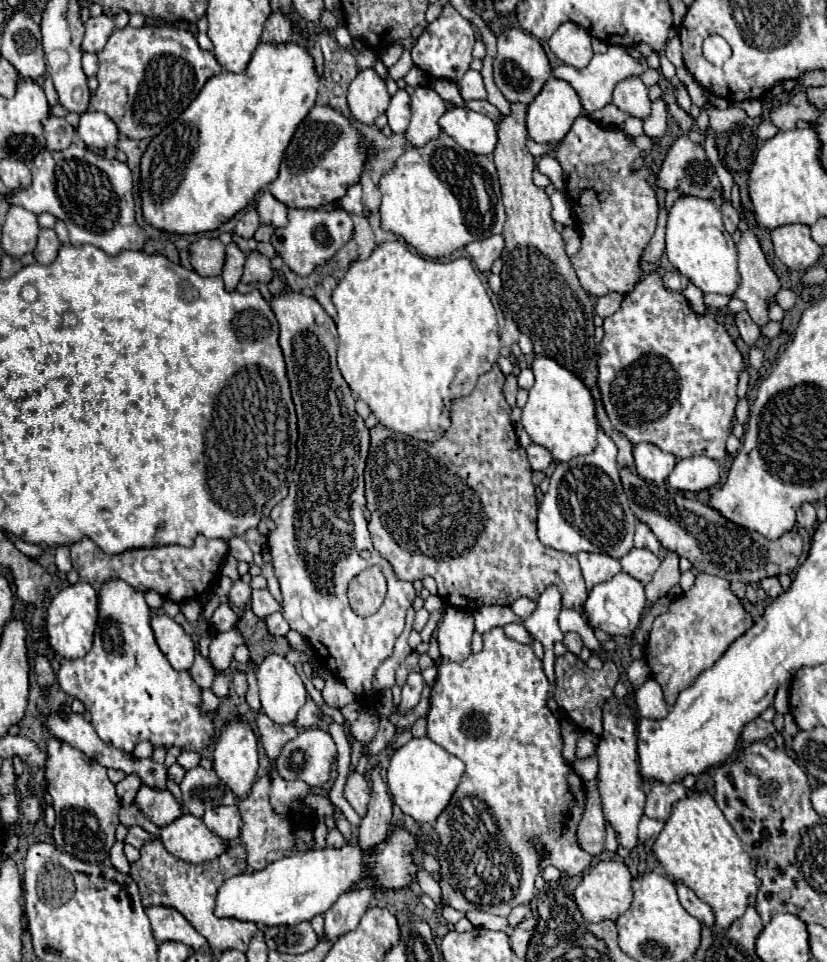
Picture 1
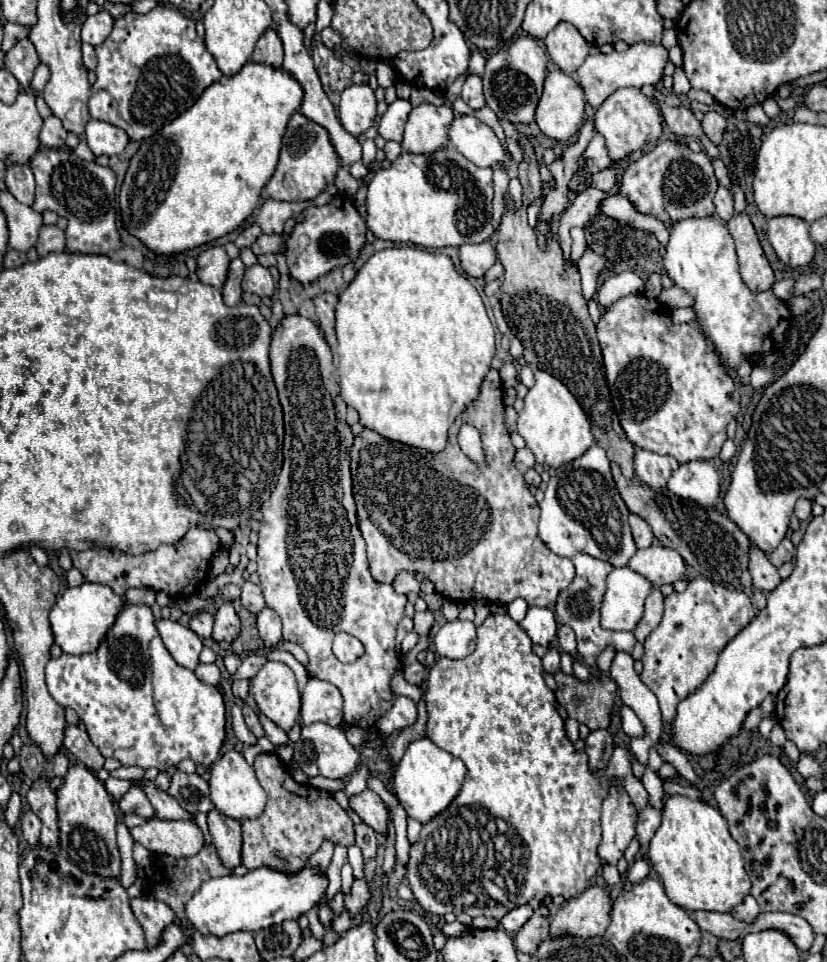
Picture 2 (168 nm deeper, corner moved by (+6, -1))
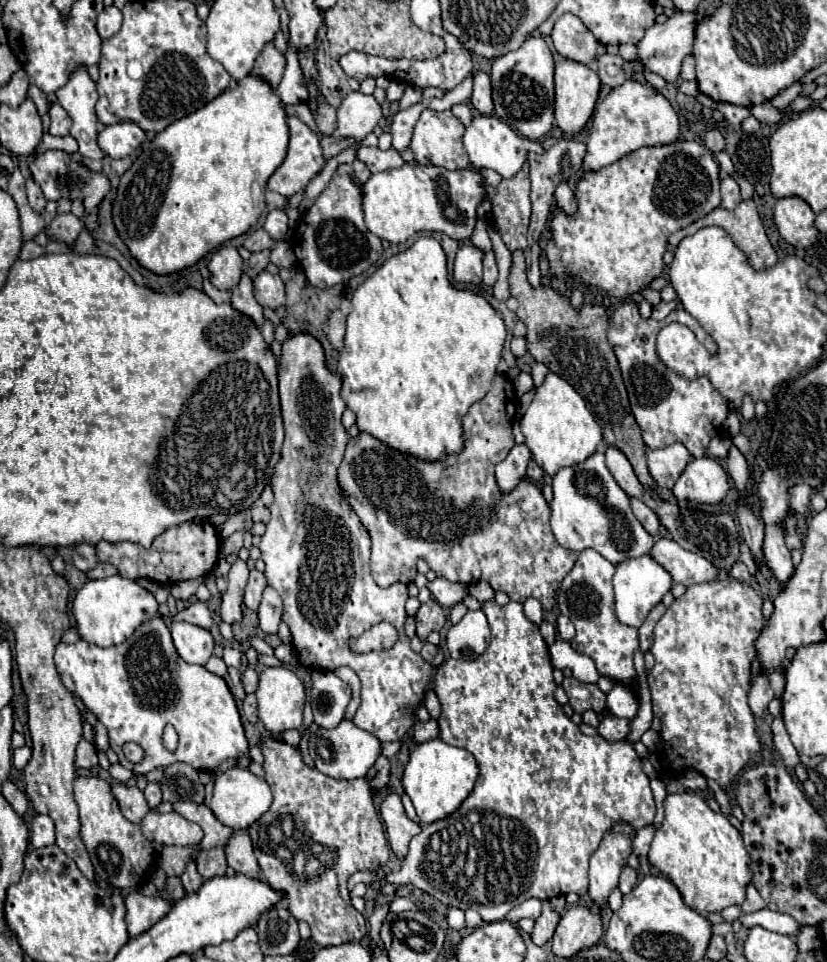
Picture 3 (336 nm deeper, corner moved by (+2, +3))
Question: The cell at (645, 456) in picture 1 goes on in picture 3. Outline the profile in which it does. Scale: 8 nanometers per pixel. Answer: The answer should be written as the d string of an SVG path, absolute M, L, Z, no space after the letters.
M673 443L663 449L647 449L647 463L651 477L663 489L673 489L675 481L685 471L689 461L691 455L683 443Z

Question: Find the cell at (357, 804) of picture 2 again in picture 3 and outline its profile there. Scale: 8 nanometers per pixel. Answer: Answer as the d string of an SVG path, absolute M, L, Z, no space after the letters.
M395 793L385 795L385 799L381 803L381 809L379 809L379 815L385 821L387 839L389 839L389 845L393 849L393 853L399 859L403 859L407 855L407 851L409 851L409 841L417 833L421 833L421 825L411 821L405 815L405 809L401 805L401 797L395 795Z

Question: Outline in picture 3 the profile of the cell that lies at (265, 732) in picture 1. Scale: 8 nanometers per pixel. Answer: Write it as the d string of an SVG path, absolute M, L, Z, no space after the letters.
M249 693L243 701L243 715L247 717L247 721L257 723L257 699L253 693Z

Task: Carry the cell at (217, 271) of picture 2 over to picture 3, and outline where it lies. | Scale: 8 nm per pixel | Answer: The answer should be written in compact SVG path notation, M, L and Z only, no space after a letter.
M221 247L209 261L211 283L221 291L231 291L237 287L243 275L243 259L235 247Z

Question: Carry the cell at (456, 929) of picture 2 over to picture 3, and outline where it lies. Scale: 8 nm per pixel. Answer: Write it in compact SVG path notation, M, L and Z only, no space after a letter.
M393 897L393 901L391 901L391 905L389 905L389 911L391 913L403 913L409 910L416 910L415 903L411 905L405 897Z

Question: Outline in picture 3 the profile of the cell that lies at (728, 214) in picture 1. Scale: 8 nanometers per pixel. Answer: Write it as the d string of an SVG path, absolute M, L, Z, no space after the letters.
M723 177L721 179L721 199L723 199L723 207L725 209L735 209L741 203L741 195L739 195L739 185L733 177Z

